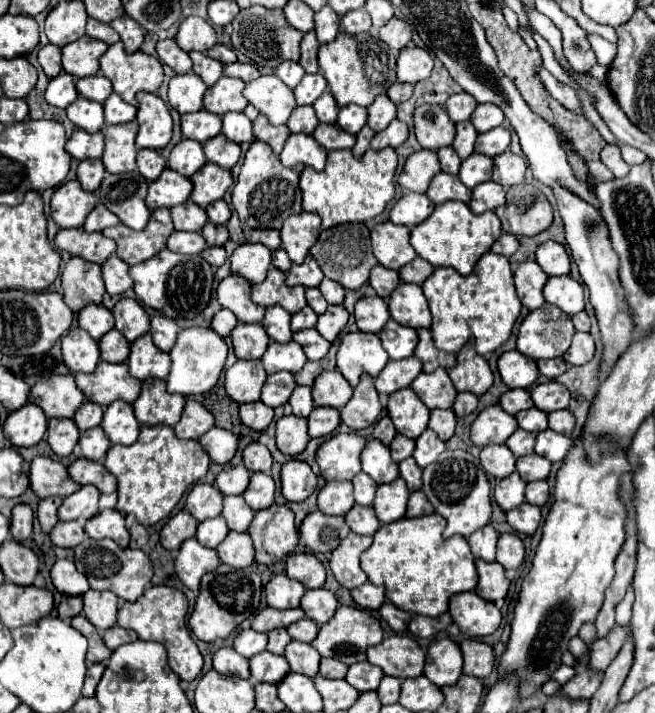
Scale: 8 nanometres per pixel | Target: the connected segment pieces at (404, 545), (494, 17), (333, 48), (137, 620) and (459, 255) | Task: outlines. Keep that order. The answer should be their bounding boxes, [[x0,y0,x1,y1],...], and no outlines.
[[361,512,477,616],[469,4,613,184],[319,32,397,106],[117,586,203,682],[411,202,501,274]]

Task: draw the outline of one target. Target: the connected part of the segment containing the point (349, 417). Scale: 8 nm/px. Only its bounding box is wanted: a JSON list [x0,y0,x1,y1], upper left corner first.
[341,374,383,430]

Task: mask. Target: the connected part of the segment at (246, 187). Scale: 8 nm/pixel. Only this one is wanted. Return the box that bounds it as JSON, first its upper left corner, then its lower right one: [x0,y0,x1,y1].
[233,140,303,228]

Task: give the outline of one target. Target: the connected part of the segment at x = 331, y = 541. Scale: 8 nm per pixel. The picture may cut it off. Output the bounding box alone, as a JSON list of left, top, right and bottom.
[299,510,349,554]

